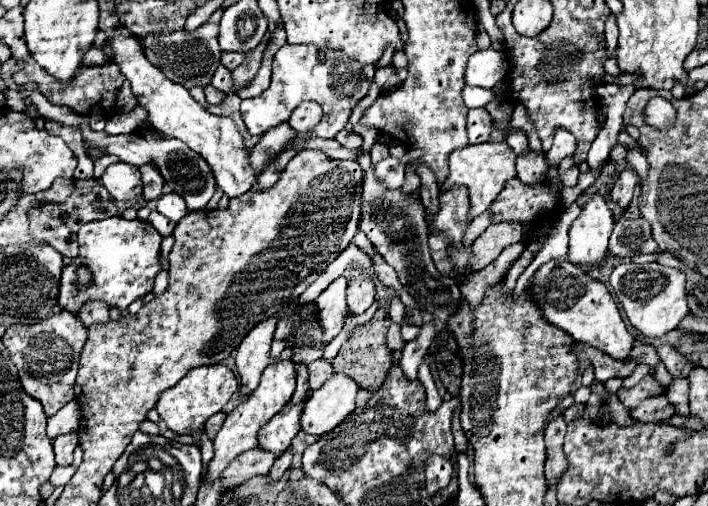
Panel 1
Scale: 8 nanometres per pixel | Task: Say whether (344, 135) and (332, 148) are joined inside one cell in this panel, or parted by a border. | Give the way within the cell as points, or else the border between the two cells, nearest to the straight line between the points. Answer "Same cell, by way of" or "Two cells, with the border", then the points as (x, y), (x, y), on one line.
Two cells, with the border (335, 139), (337, 140), (337, 142), (339, 142), (339, 144), (341, 144), (341, 146), (344, 146), (348, 149), (357, 149), (361, 147)

